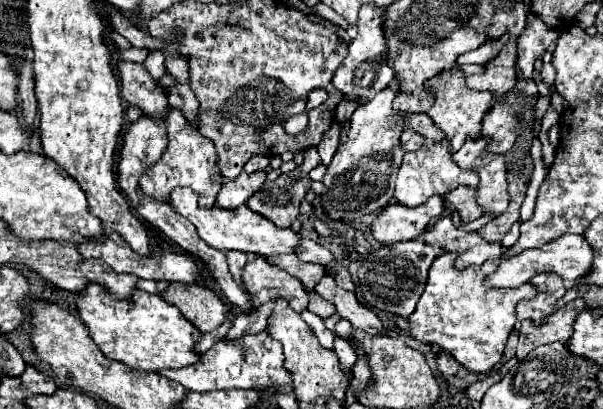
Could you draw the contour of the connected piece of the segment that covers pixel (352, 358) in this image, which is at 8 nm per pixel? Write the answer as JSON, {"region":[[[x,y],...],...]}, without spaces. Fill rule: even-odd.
{"region":[[[336,338],[336,344],[334,344],[334,352],[338,354],[340,358],[340,364],[342,364],[342,372],[352,372],[352,366],[356,364],[356,352],[350,344],[342,344],[344,340],[342,338]]]}

